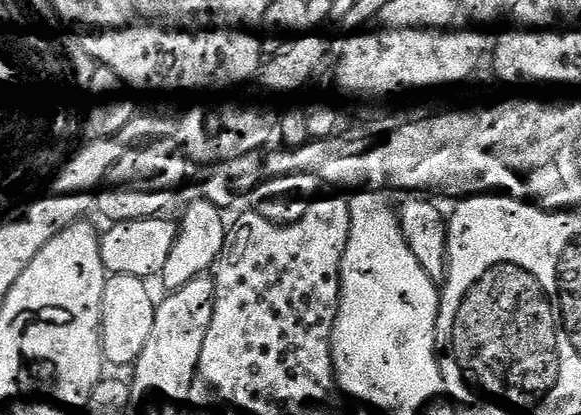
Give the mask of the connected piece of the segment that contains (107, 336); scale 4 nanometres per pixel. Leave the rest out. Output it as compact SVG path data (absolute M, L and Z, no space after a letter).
M129 274L108 275L105 290L101 298L101 318L99 319L99 337L103 347L103 359L108 365L134 365L135 359L145 350L145 342L153 330L156 301L151 300L147 289L148 281Z

